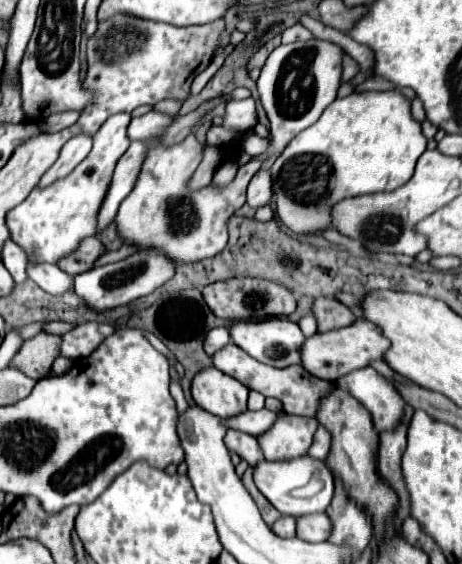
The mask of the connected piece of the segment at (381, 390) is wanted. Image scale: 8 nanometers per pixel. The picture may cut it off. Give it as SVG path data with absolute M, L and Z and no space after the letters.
M371 366L343 376L337 384L349 390L371 412L377 432L387 432L401 424L401 412L405 410L403 398Z

